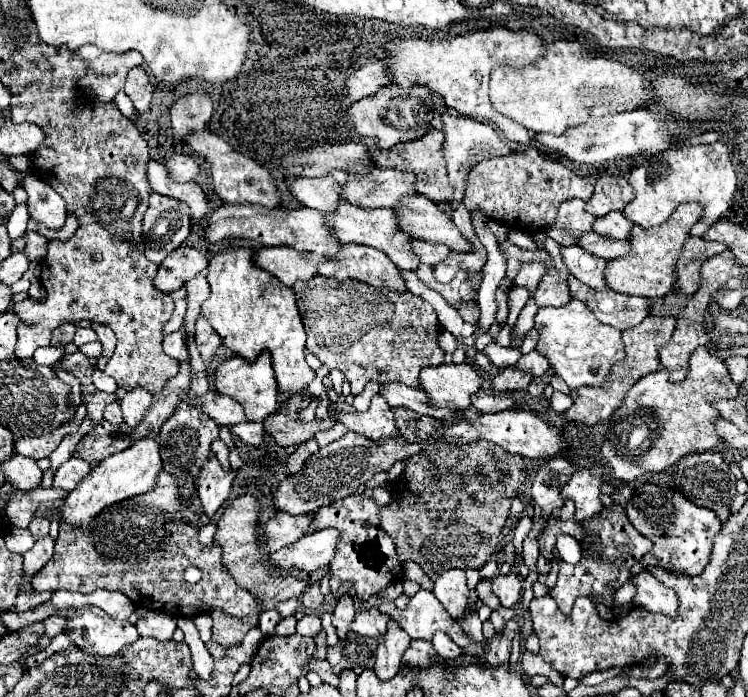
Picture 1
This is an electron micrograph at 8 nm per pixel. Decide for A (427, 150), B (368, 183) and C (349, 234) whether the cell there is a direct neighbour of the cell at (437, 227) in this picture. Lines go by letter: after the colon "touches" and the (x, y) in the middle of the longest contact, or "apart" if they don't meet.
A: touches (429, 198)
B: touches (403, 199)
C: touches (400, 226)

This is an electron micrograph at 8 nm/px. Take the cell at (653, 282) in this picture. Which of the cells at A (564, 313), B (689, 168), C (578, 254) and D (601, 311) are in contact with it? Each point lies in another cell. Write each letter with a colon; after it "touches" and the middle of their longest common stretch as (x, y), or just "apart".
A: apart
B: touches (672, 212)
C: touches (605, 273)
D: touches (629, 294)

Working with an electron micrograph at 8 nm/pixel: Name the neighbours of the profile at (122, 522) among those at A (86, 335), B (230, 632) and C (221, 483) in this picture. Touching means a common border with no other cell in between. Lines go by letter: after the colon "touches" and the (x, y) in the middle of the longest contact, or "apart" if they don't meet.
A: apart
B: touches (233, 616)
C: touches (199, 499)

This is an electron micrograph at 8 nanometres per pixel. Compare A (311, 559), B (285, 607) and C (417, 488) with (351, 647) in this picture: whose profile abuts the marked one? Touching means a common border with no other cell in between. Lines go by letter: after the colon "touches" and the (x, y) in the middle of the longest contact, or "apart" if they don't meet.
A: apart
B: apart
C: apart

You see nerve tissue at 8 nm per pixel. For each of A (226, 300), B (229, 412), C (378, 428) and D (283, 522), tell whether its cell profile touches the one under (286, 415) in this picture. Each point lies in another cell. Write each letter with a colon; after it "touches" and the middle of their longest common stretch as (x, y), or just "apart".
A: touches (291, 397)
B: apart
C: touches (344, 412)
D: apart

